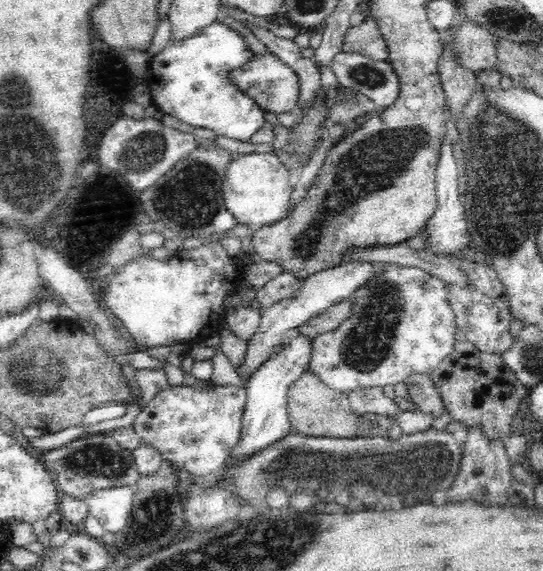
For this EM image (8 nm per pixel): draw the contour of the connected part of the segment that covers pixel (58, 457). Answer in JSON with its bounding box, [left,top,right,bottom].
[39,433,140,499]

